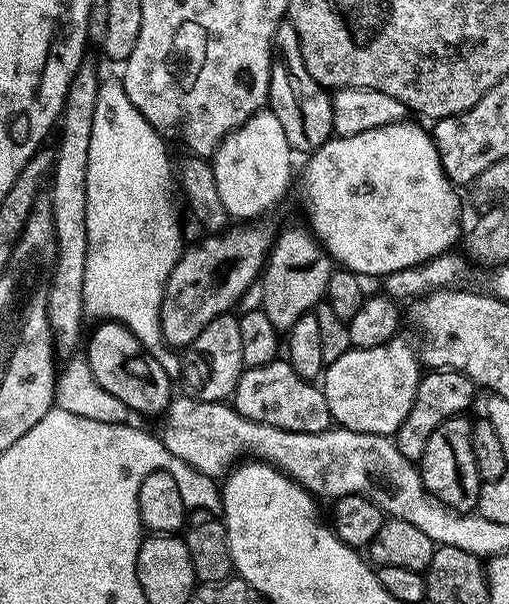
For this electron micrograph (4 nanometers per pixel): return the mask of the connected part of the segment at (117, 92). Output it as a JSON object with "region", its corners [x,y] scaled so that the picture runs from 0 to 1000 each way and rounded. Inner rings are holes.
{"region":[[[224,129],[224,132],[208,132],[202,131],[194,142],[194,154],[189,159],[189,182],[187,189],[183,190],[181,200],[181,228],[179,235],[175,237],[175,250],[173,250],[173,315],[169,320],[173,321],[173,334],[169,336],[169,386],[173,387],[173,421],[169,422],[169,432],[165,434],[165,513],[169,515],[169,523],[181,526],[187,531],[198,533],[204,530],[226,530],[230,536],[242,536],[246,543],[251,546],[259,546],[261,556],[277,566],[279,573],[293,581],[310,586],[310,598],[314,599],[316,606],[322,608],[322,616],[330,619],[330,623],[338,629],[352,627],[358,619],[358,603],[352,588],[338,581],[336,578],[322,578],[324,581],[318,584],[314,579],[322,576],[322,565],[318,561],[318,541],[314,540],[314,507],[318,505],[318,488],[322,487],[322,474],[330,467],[330,460],[338,454],[338,447],[346,440],[346,434],[350,432],[350,425],[358,422],[361,416],[361,402],[358,404],[358,377],[350,373],[350,344],[342,339],[342,318],[346,325],[346,311],[344,306],[338,303],[338,272],[334,278],[334,265],[326,260],[326,243],[330,243],[328,233],[320,230],[320,227],[310,224],[310,219],[303,210],[293,205],[291,200],[283,195],[283,189],[275,189],[275,182],[267,182],[267,175],[259,175],[259,162],[251,162],[251,156],[244,152],[244,142],[240,141],[238,131]]]}

